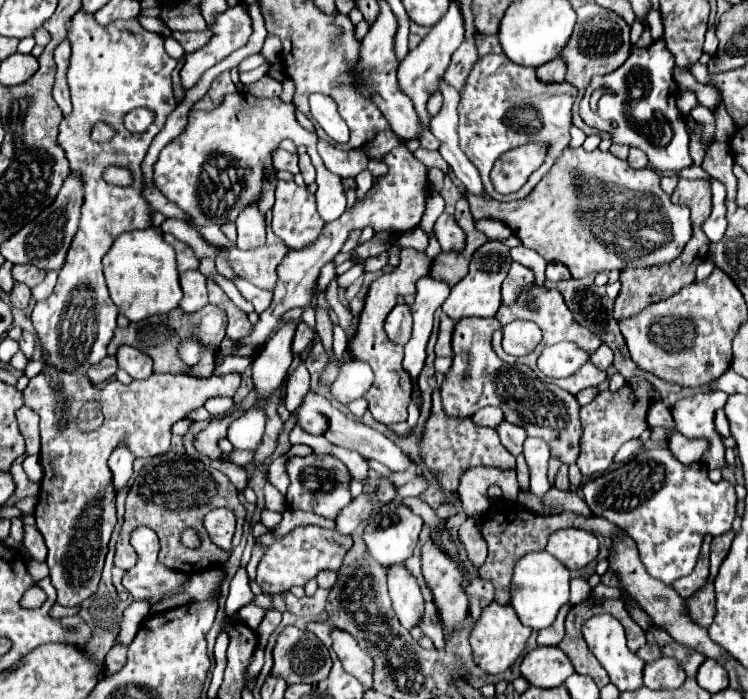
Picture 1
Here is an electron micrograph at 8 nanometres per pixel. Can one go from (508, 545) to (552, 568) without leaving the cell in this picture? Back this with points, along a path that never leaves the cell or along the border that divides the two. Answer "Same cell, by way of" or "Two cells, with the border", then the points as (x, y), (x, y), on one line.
Two cells, with the border (510, 604), (511, 580), (513, 575), (513, 568), (516, 564), (516, 561), (522, 555), (528, 554), (529, 552), (540, 552), (545, 550)

